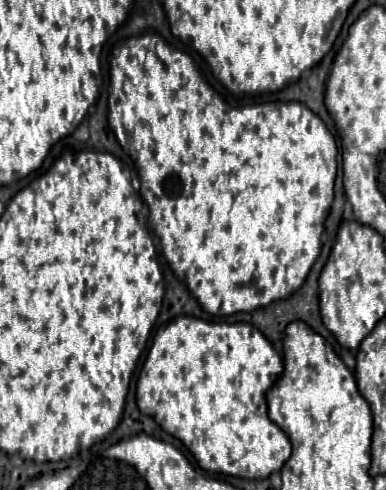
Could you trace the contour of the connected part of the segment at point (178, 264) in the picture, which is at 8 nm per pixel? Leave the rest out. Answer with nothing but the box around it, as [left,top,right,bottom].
[109,35,337,317]

